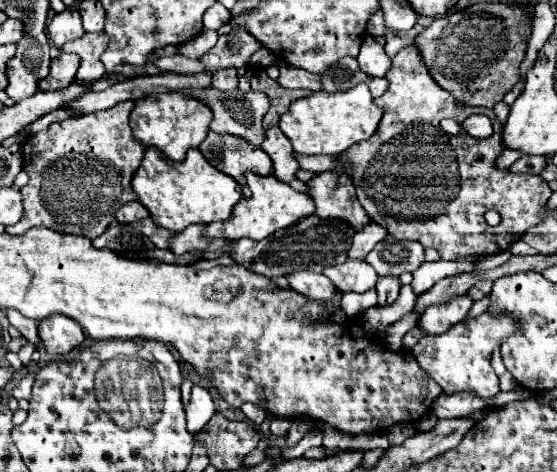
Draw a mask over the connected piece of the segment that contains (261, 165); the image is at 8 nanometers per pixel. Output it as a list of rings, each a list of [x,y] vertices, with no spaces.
[[[209,131],[207,139],[199,145],[199,149],[213,167],[231,175],[243,187],[245,199],[251,197],[251,189],[247,187],[245,173],[255,171],[265,177],[271,173],[273,167],[269,155],[263,149],[251,145],[249,141],[243,141],[243,137],[231,137],[231,135]]]

